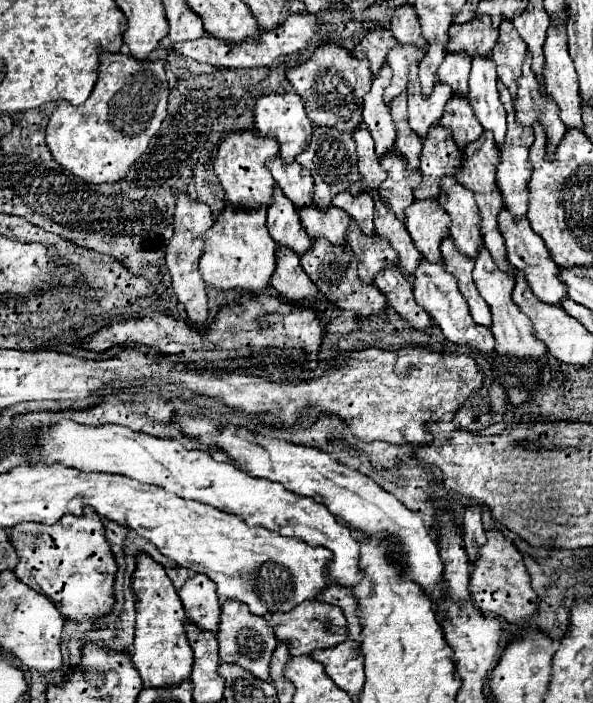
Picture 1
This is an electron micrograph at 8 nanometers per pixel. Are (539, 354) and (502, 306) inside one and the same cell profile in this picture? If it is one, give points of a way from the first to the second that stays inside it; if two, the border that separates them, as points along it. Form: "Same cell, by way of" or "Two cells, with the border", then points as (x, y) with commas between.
Same cell, by way of (519, 347)

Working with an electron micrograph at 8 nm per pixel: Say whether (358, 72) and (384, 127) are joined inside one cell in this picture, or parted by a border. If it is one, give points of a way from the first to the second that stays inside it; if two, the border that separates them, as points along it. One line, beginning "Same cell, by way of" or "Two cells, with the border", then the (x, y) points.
Two cells, with the border (361, 125), (363, 99), (365, 98), (365, 95), (371, 90), (372, 76)

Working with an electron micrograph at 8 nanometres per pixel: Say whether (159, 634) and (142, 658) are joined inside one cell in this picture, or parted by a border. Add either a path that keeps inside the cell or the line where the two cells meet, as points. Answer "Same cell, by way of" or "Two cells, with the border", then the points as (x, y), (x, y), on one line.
Same cell, by way of (143, 651)

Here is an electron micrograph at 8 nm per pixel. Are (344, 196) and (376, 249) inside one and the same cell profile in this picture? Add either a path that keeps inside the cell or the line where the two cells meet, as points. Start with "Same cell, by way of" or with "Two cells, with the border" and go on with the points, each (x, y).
Two cells, with the border (352, 220), (354, 220), (354, 222), (357, 222), (357, 225), (361, 228), (362, 234), (373, 235), (373, 233), (375, 232)

